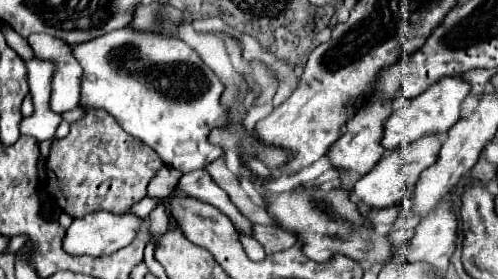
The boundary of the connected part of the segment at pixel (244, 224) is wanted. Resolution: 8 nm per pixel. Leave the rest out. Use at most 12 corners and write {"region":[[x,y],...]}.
{"region":[[207,171],[185,173],[179,189],[215,205],[251,235],[251,221]]}

